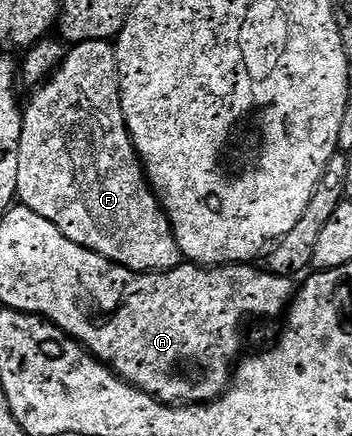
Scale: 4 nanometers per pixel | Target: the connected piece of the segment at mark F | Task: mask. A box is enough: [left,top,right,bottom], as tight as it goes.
[16,40,182,272]

